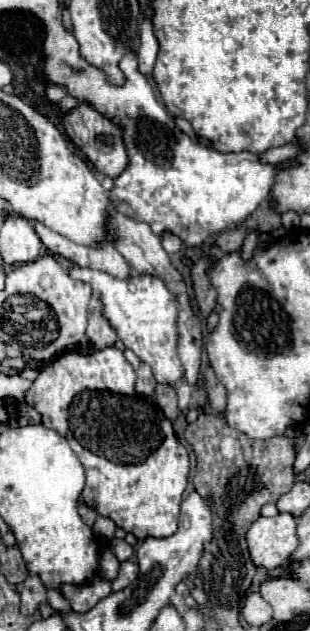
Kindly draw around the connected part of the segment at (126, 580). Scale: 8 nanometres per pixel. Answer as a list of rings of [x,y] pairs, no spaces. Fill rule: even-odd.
[[[128,560],[128,562],[122,562],[120,566],[120,572],[118,572],[118,578],[112,582],[112,590],[124,590],[132,580],[136,580],[138,576],[138,564]]]

